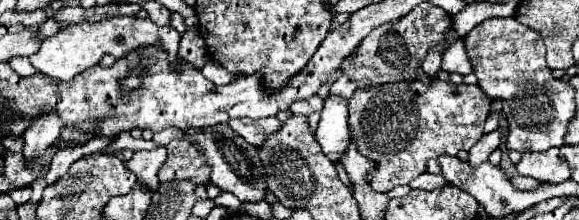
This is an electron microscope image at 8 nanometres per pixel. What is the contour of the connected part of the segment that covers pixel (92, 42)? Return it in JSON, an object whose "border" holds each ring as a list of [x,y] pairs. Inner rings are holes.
{"border":[[[112,17],[112,19],[98,21],[98,23],[82,21],[76,25],[68,25],[66,29],[60,29],[56,35],[44,39],[40,51],[30,57],[30,63],[38,71],[46,73],[48,77],[54,77],[60,81],[70,81],[76,73],[82,73],[84,69],[98,65],[106,53],[120,59],[128,51],[136,49],[138,43],[140,45],[142,43],[162,45],[169,55],[170,68],[174,67],[176,55],[178,55],[180,33],[172,27],[156,27],[150,19],[138,19],[138,17]]]}

